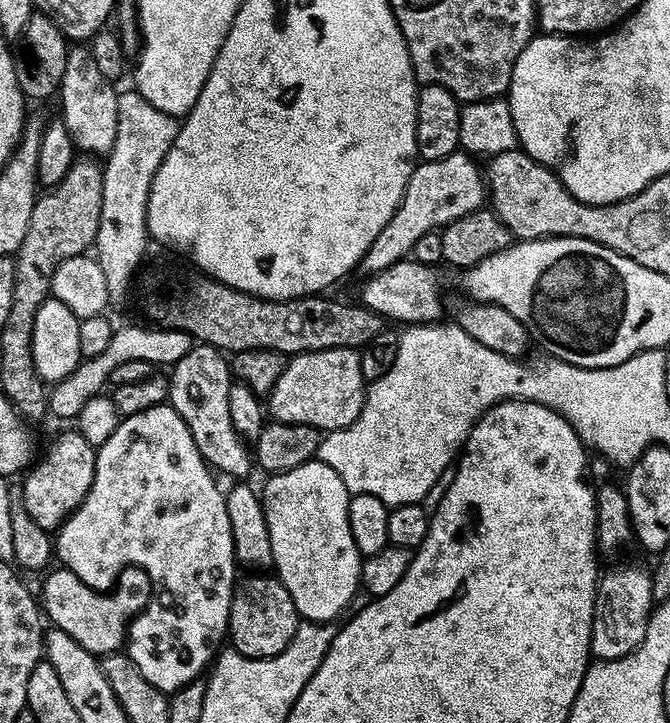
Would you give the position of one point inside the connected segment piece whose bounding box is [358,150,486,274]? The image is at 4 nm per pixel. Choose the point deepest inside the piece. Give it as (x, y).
(440, 191)

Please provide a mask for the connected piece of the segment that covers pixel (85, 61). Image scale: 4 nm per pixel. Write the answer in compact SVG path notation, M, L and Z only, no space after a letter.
M69 47L66 58L66 74L62 74L58 93L61 112L59 115L64 121L73 144L81 153L100 158L111 151L118 125L117 93L113 81L102 78L91 51L87 47Z

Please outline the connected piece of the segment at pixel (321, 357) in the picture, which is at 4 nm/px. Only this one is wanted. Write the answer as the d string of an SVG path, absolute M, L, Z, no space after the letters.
M331 348L302 352L285 363L278 382L266 397L272 420L287 424L305 424L327 434L350 426L364 405L366 382L362 378L360 354L354 348Z

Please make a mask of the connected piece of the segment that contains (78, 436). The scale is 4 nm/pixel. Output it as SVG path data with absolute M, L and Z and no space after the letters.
M80 431L60 432L45 450L44 457L41 460L39 457L27 469L23 477L22 502L26 502L26 511L38 526L59 529L72 511L80 506L86 494L90 494L96 473L96 450L97 447L91 445Z

